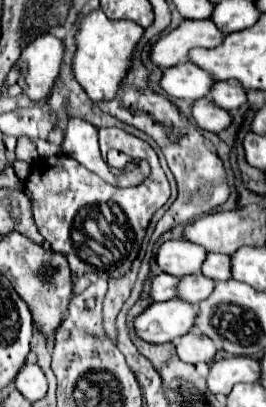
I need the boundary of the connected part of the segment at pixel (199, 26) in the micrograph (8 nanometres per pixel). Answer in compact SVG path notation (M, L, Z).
M183 20L175 30L163 34L151 46L151 60L161 68L171 68L187 60L187 52L195 46L215 48L223 40L223 34L211 20Z

